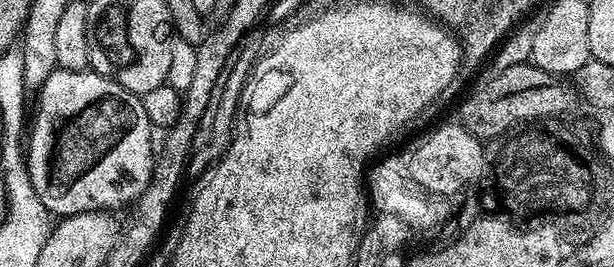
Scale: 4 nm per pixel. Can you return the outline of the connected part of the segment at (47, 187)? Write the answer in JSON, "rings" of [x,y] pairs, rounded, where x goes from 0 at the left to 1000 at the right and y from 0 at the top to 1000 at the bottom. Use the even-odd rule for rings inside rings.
{"rings":[[[91,251],[90,266],[80,277],[80,292],[73,292],[73,307],[60,337],[60,360],[64,360],[64,393],[57,404],[57,438],[54,431],[49,438],[47,491],[41,509],[42,607],[54,712],[60,712],[60,742],[67,742],[67,757],[73,757],[77,790],[83,798],[85,813],[101,816],[119,801],[132,801],[134,794],[187,787],[181,779],[194,779],[199,764],[207,760],[207,768],[212,768],[225,749],[226,730],[246,685],[246,637],[249,625],[249,584],[246,599],[246,494],[249,498],[249,472],[236,427],[231,371],[221,348],[204,337],[191,307],[184,307],[174,285],[166,285],[164,273],[153,262],[121,270],[99,251]]]}

